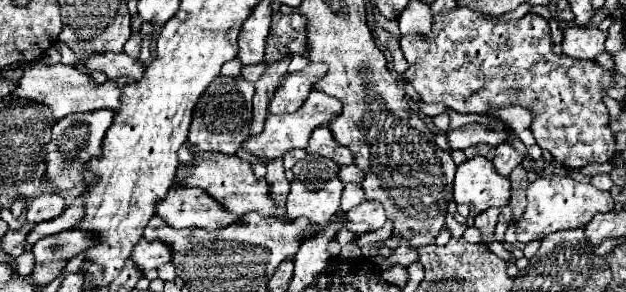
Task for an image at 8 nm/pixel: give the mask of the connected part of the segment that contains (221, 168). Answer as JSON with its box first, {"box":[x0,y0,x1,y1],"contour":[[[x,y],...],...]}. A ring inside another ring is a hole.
{"box":[182,153,276,217],"contour":[[[214,153],[212,159],[198,157],[192,167],[186,167],[188,177],[182,179],[184,187],[198,187],[206,193],[210,193],[220,205],[226,205],[230,213],[242,217],[250,211],[256,211],[264,217],[272,217],[276,213],[274,203],[268,197],[268,185],[264,179],[256,179],[252,173],[252,165],[248,161],[242,161],[236,155],[224,155],[224,153]]]}

